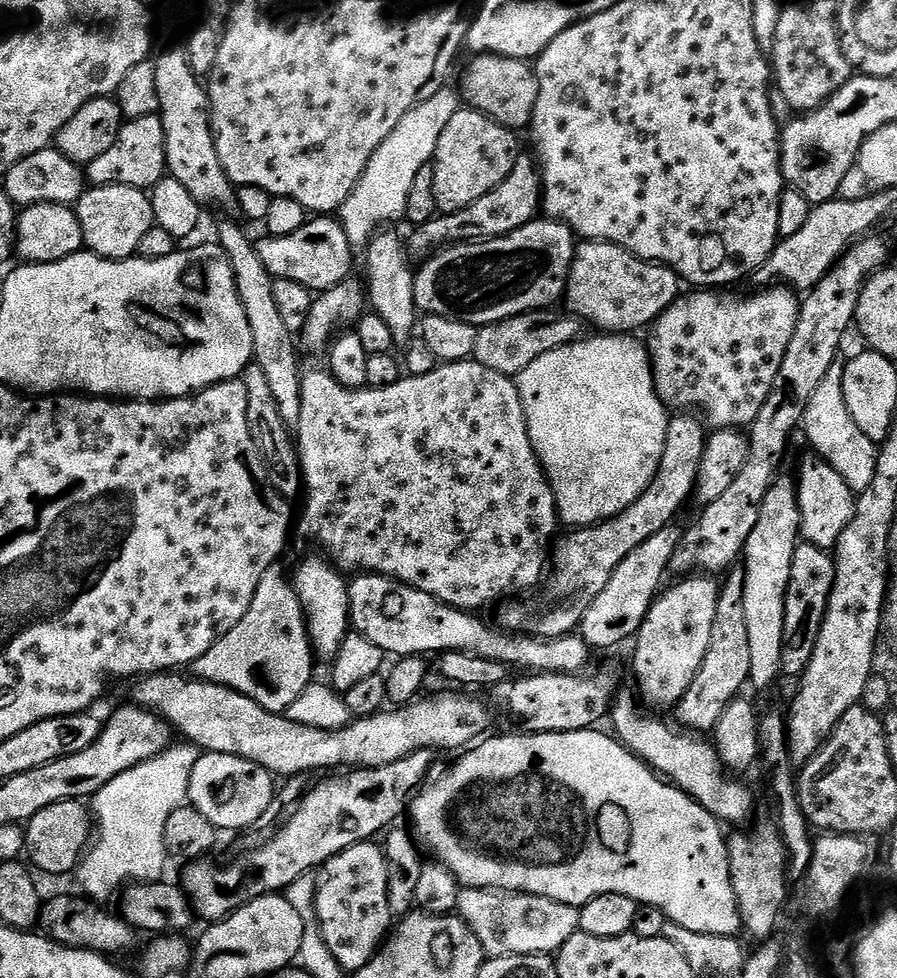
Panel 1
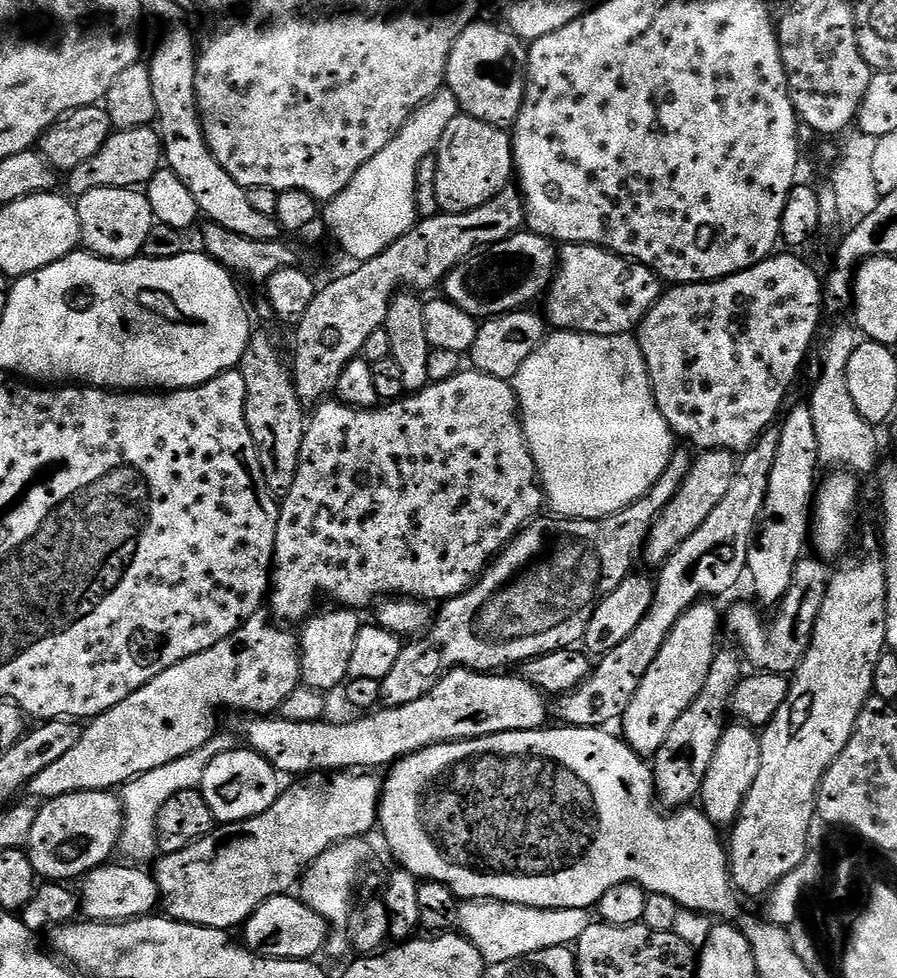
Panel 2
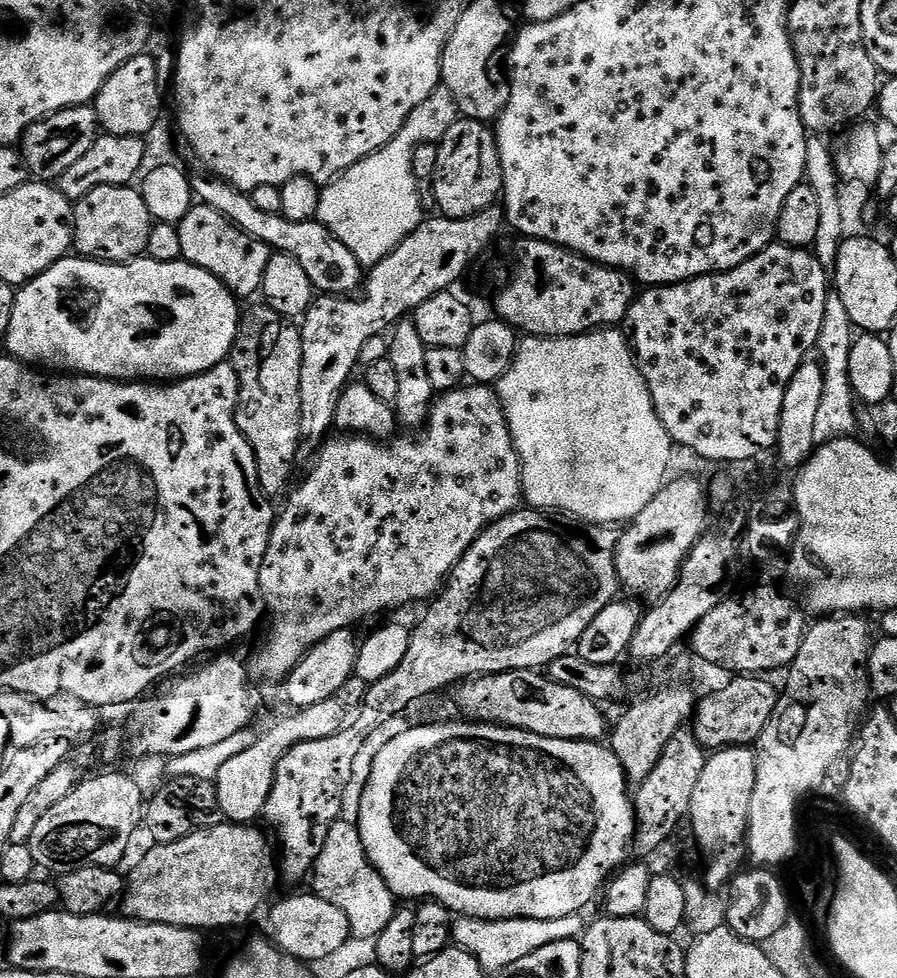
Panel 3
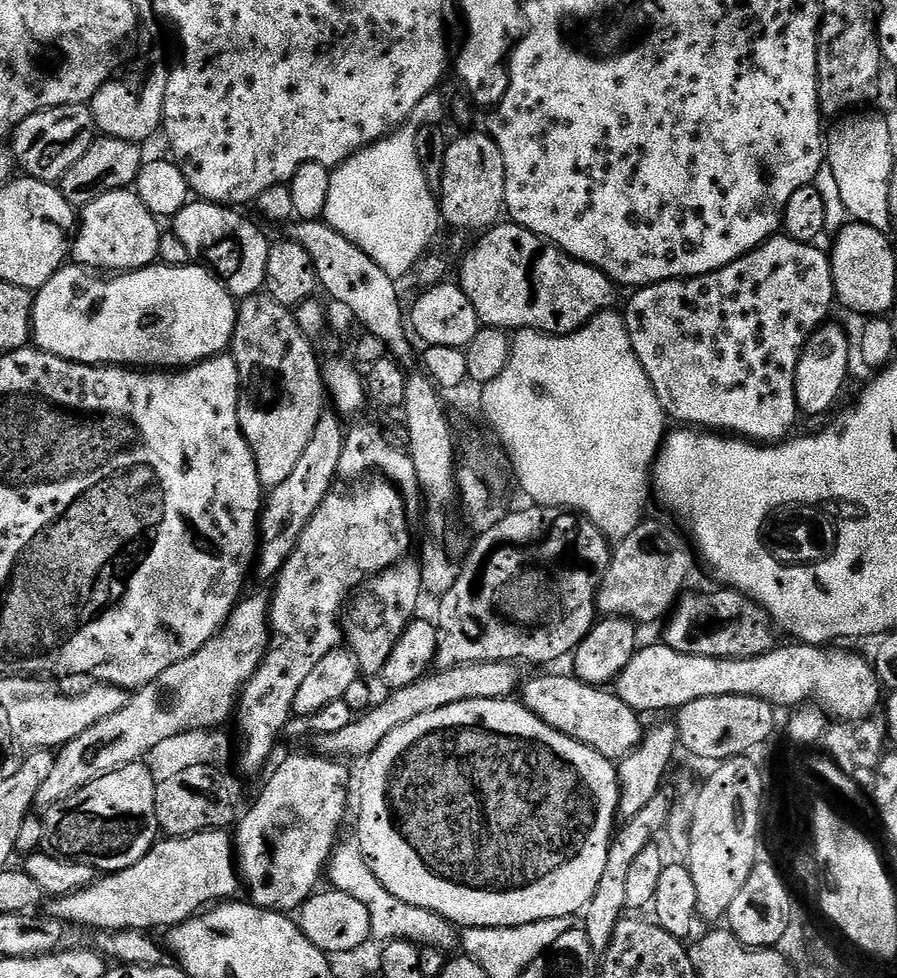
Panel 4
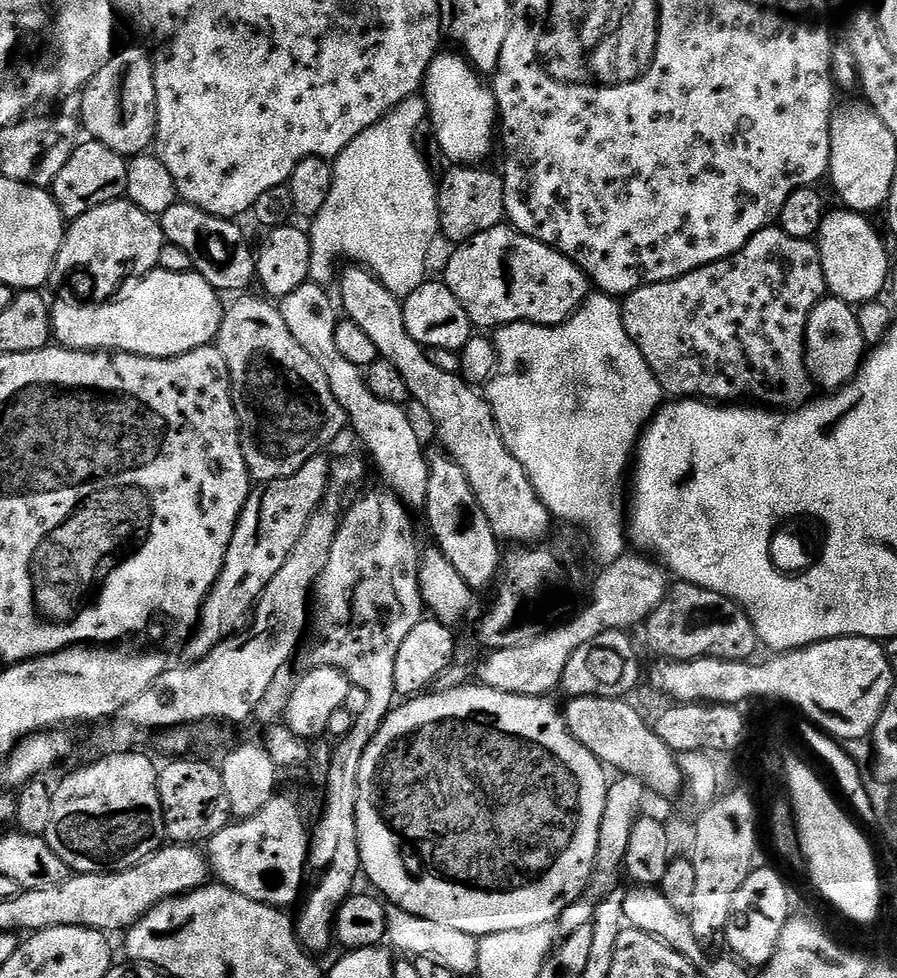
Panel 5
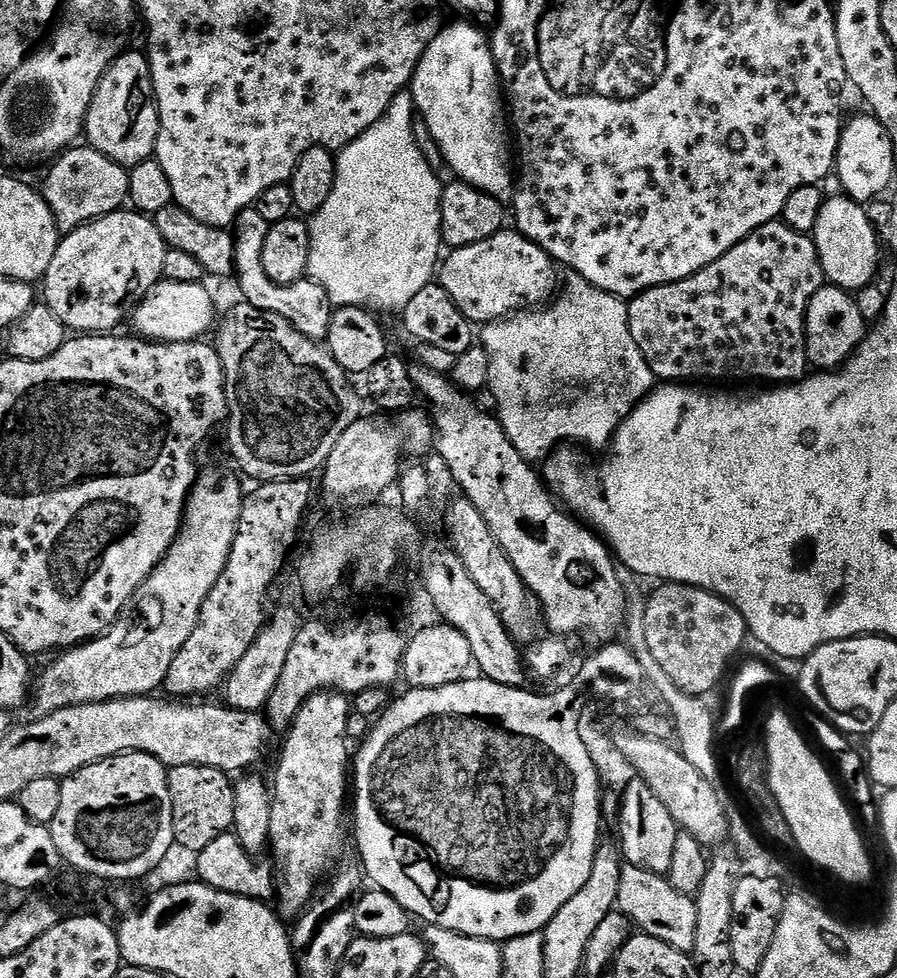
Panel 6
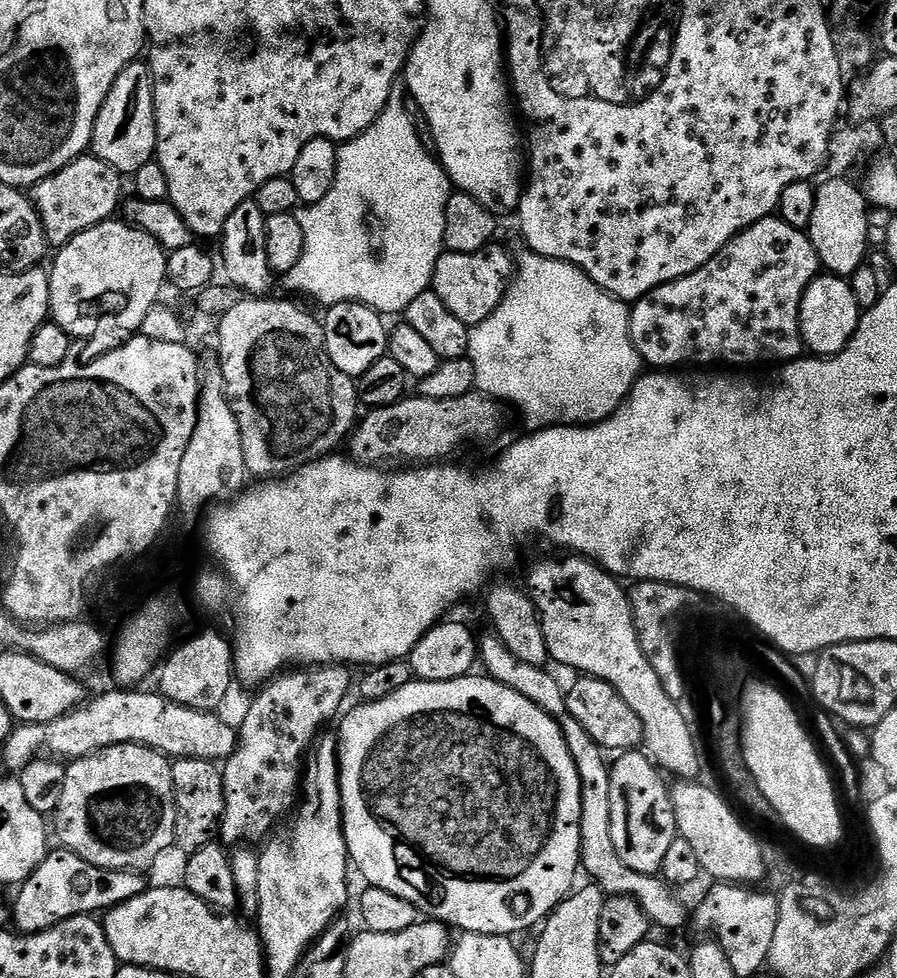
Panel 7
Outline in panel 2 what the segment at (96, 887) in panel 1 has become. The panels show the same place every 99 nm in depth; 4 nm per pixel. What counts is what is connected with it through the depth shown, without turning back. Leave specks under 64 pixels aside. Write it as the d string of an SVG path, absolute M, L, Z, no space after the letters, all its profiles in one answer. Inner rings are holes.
M204 748L194 750L174 762L166 762L166 766L158 766L158 770L150 770L141 776L135 776L122 788L122 803L124 805L124 829L120 835L119 851L125 852L132 862L148 862L157 855L156 823L158 810L169 798L174 798L182 790L199 789L200 774L206 763ZM205 755L205 756L204 756ZM153 855L153 856L152 856ZM152 856L152 857L151 857Z

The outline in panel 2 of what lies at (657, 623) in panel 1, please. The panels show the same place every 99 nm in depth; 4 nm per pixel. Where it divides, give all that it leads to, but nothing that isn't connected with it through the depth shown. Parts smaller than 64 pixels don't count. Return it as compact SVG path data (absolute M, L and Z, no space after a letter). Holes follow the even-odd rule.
M712 602L691 604L674 622L674 626L660 643L658 656L650 662L650 668L638 682L638 690L634 690L634 698L630 698L630 706L626 706L626 714L622 718L624 724L623 743L633 748L639 756L655 757L656 751L666 742L666 734L678 722L678 717L688 709L690 702L698 696L698 690L710 678L710 665L718 651L716 635L722 632L722 616L716 613Z

